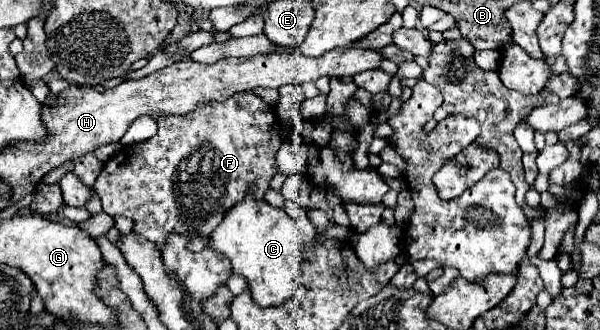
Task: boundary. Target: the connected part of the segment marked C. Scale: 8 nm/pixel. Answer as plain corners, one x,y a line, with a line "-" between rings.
252,194
244,202
236,204
220,222
210,236
212,248
230,260
234,274
244,276
252,298
258,306
282,306
294,298
300,286
300,264
302,264
302,232
294,220
278,208
268,206
264,200
256,202

